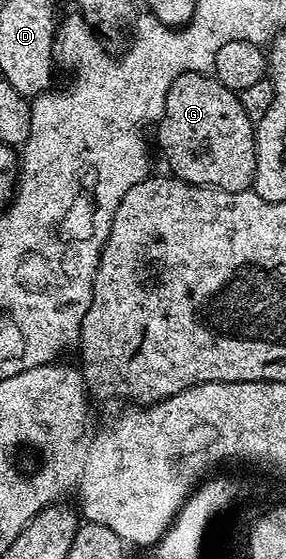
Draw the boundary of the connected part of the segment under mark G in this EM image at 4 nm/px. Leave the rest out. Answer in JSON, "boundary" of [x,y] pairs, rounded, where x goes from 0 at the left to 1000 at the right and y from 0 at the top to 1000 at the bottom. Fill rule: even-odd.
{"boundary":[[[640,127],[591,159],[577,206],[549,229],[549,250],[608,320],[794,343],[850,343],[881,335],[899,306],[888,213],[857,199],[839,174],[741,131]]]}

